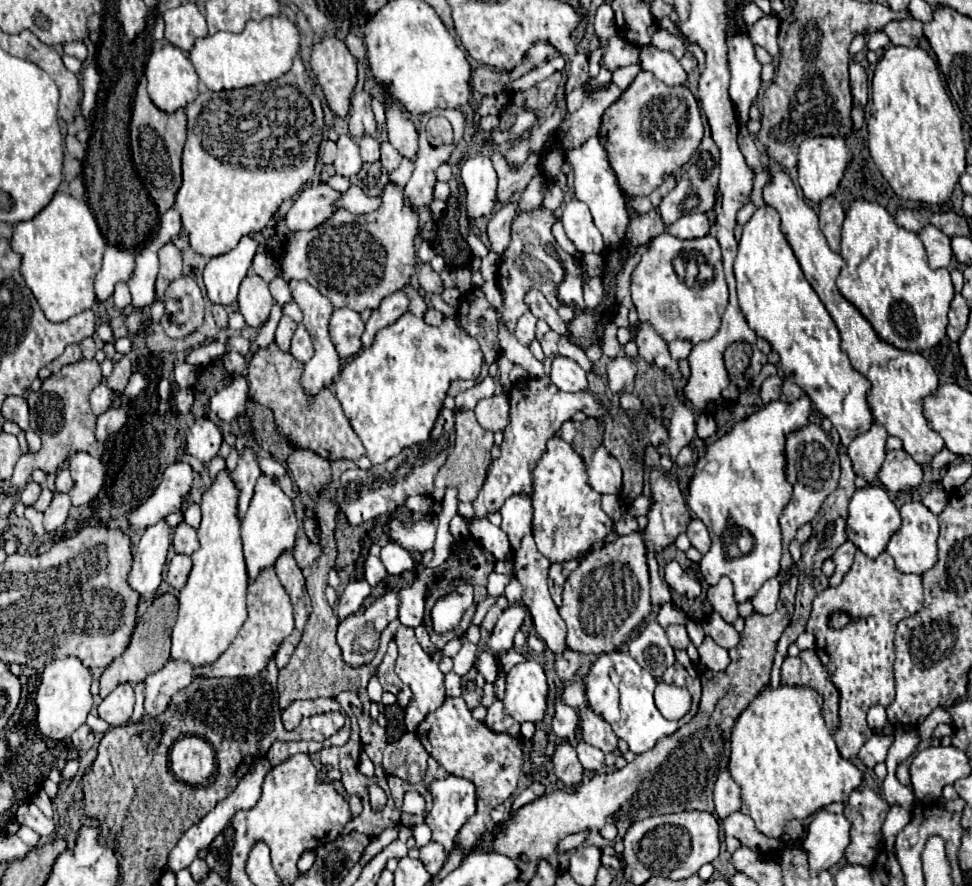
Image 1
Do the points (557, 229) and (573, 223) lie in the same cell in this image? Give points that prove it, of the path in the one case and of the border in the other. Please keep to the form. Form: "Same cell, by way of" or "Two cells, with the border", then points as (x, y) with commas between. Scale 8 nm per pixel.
Two cells, with the border (558, 217), (562, 221), (562, 224), (564, 225), (566, 236), (568, 236), (568, 238), (575, 244), (576, 248), (581, 254)

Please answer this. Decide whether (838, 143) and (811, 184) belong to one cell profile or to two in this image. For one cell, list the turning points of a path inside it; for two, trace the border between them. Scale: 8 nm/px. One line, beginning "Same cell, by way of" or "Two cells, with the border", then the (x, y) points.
Same cell, by way of (839, 163), (816, 185)

